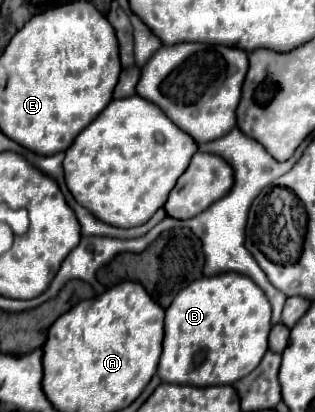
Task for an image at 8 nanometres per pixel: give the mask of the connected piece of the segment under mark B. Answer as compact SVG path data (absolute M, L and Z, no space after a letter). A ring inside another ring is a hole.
M226 272L194 280L176 294L166 310L164 350L158 376L168 384L190 384L200 388L234 384L260 364L268 350L270 328L270 304L264 292L244 274ZM200 350L206 350L206 360L194 366L194 356Z

